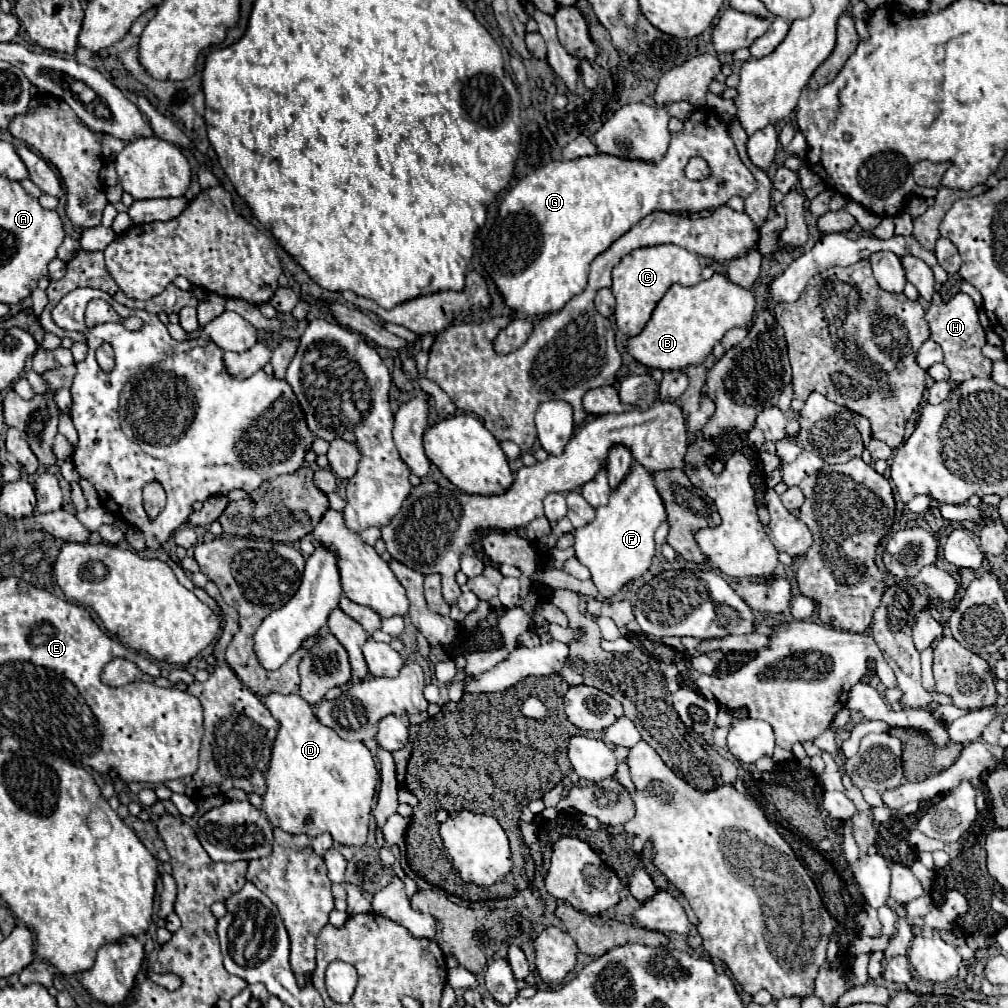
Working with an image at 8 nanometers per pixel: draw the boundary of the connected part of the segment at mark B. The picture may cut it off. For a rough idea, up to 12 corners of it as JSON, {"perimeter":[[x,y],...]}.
{"perimeter":[[723,273],[675,283],[629,353],[661,371],[701,365],[747,327],[753,291]]}

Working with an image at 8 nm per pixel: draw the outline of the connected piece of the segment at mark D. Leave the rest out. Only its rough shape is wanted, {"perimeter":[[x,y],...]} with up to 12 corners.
{"perimeter":[[295,693],[279,721],[269,823],[363,847],[377,787],[371,751],[321,727]]}

